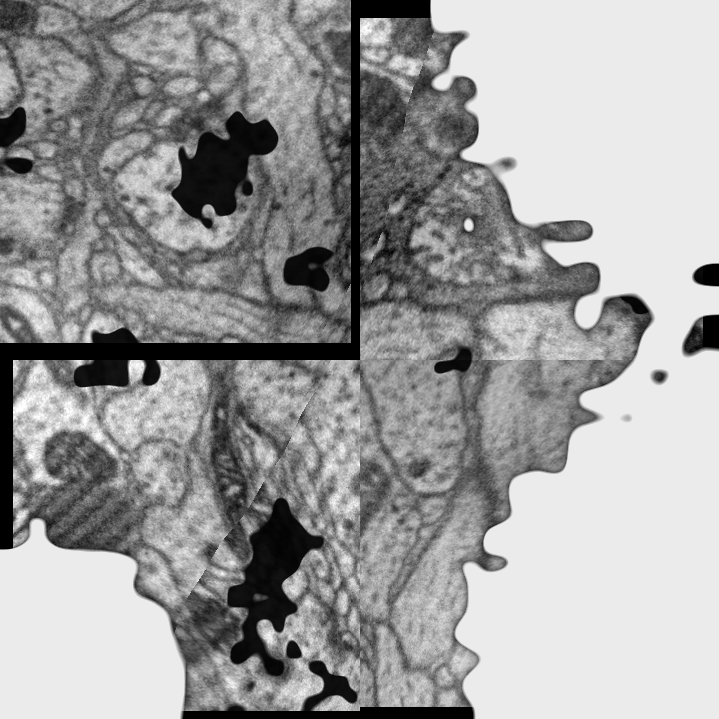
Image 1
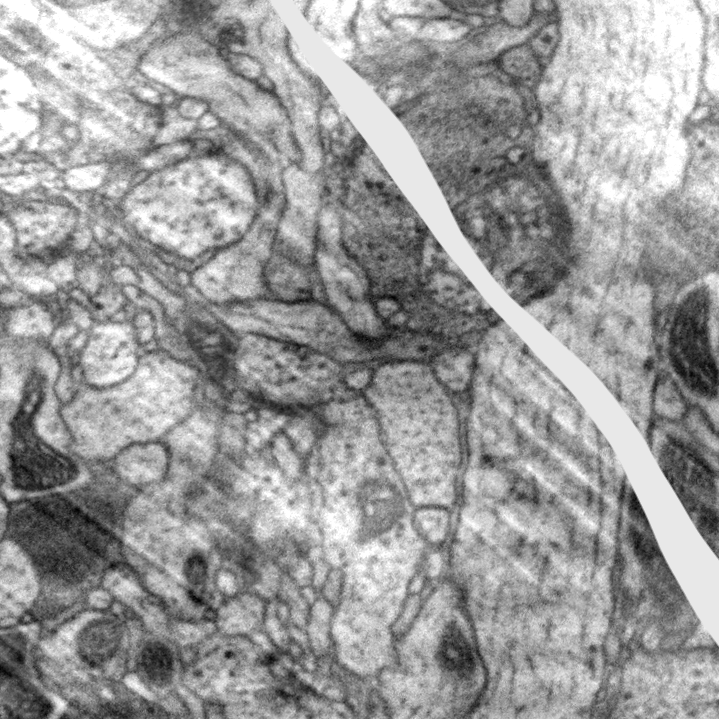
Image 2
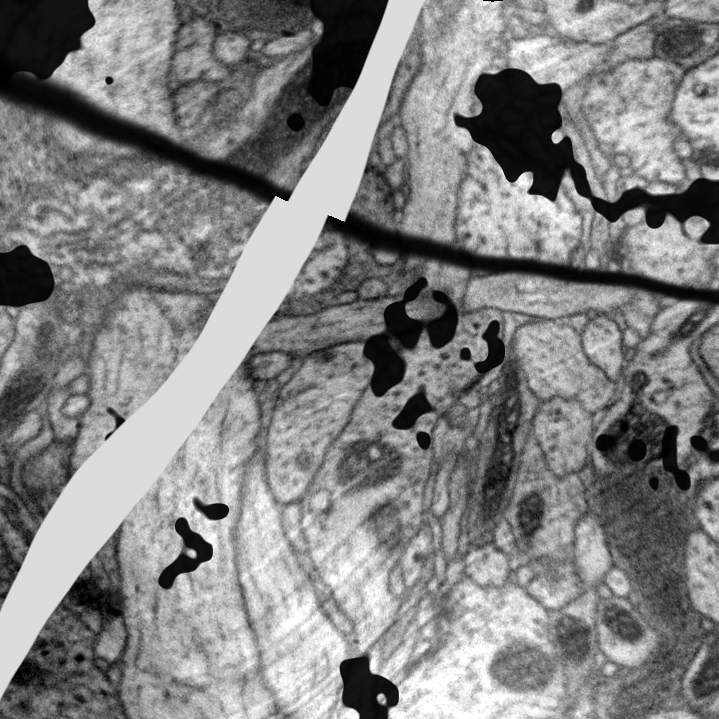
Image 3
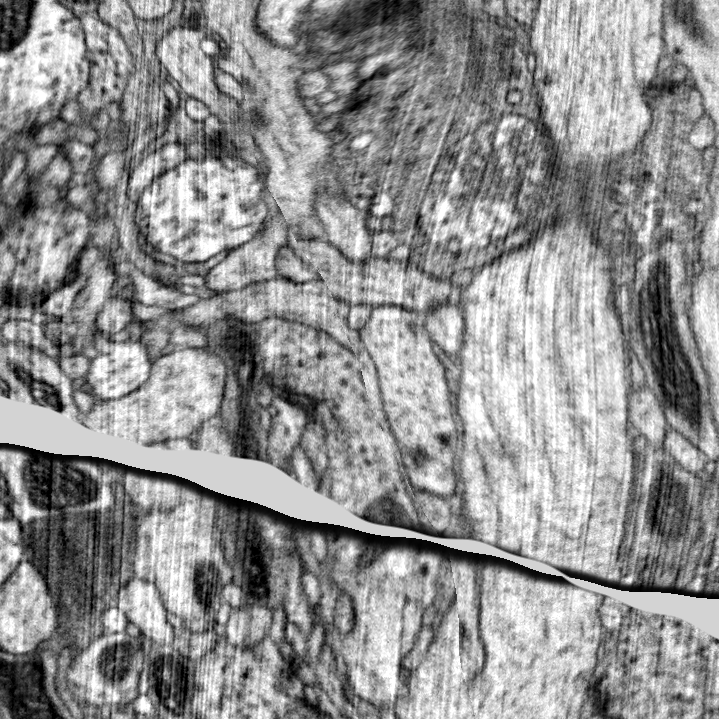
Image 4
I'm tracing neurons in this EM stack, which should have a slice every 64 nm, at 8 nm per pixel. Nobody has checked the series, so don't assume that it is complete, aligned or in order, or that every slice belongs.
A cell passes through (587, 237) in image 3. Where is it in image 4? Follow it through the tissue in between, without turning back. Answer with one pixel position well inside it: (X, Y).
(139, 179)

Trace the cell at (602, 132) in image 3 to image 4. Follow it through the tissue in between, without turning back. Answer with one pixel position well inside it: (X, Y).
(110, 56)

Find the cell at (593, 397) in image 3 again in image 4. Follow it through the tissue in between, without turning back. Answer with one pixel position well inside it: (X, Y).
(184, 392)

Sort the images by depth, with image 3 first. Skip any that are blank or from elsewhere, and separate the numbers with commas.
3, 1, 4, 2

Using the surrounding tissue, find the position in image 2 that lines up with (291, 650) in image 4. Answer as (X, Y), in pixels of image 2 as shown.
(281, 629)

